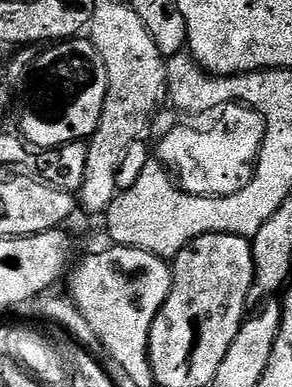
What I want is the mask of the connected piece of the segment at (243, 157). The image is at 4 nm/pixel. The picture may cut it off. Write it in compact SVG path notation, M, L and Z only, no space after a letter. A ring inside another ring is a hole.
M229 104L215 118L208 128L179 124L159 140L159 163L170 171L184 192L201 198L229 198L236 191L238 176L259 175L262 153L267 152L269 126L261 110L248 104Z

